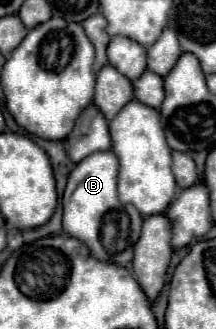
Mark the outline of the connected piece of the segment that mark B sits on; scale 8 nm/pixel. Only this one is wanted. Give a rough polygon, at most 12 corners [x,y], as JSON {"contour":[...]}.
{"contour":[[113,151],[71,171],[63,231],[129,265],[143,217],[117,197]]}

